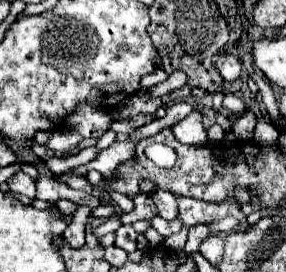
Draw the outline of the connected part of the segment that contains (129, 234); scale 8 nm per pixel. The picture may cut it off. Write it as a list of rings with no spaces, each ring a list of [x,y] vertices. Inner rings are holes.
[[[121,226],[115,232],[115,246],[131,252],[137,248],[137,232],[133,230],[133,226]]]

